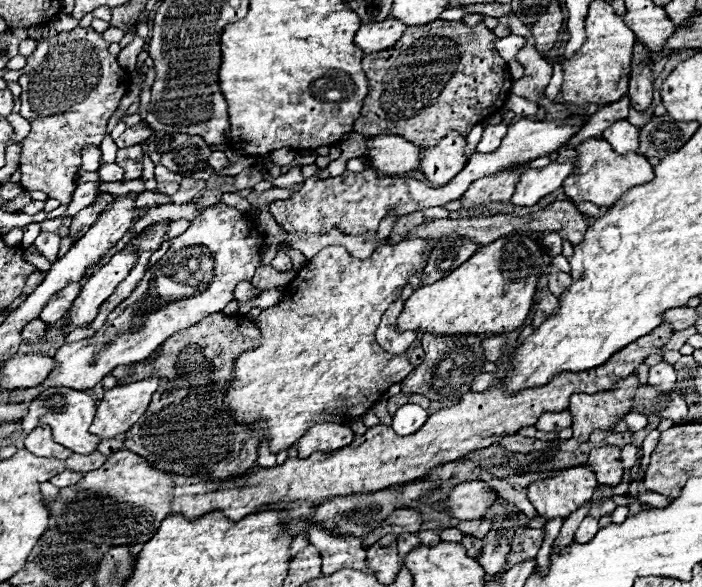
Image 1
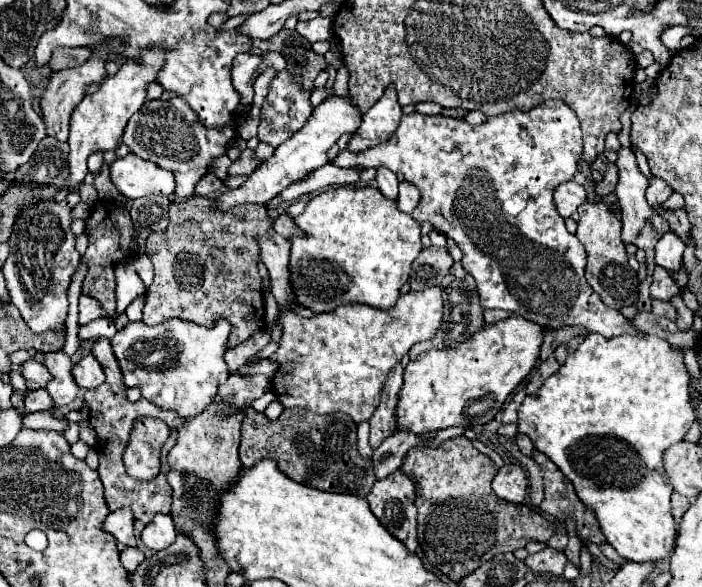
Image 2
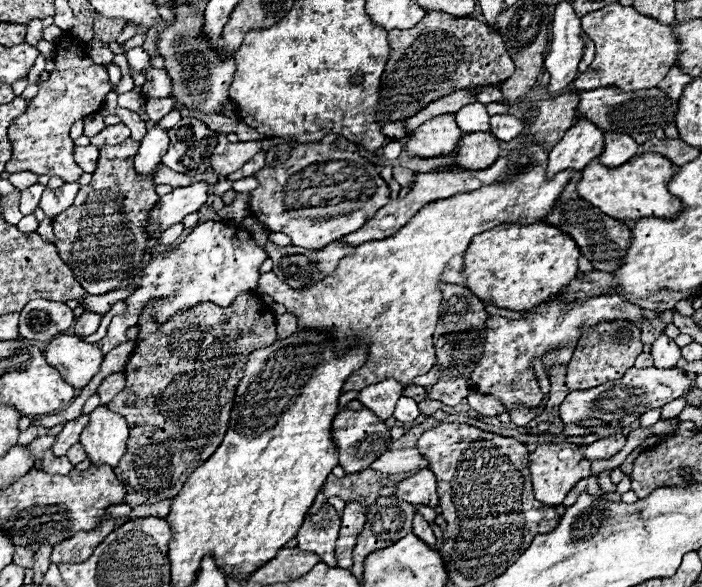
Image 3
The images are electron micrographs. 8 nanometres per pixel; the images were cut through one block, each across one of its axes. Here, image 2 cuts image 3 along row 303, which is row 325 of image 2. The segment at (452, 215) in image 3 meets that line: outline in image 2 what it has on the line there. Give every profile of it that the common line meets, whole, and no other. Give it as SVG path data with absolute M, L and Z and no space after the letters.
M426 288L402 294L388 310L344 304L312 318L302 318L290 310L280 312L276 322L282 328L282 338L276 354L270 356L280 364L272 378L276 400L282 402L284 408L302 406L316 414L340 410L356 424L370 420L392 366L396 366L416 342L434 338L442 324L442 310L442 290Z

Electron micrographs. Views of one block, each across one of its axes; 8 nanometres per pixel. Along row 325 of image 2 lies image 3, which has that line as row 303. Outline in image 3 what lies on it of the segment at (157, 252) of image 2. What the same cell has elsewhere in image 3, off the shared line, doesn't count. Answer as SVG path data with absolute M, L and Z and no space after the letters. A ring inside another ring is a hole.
M242 292L228 308L220 308L212 302L200 302L194 308L176 312L164 324L156 324L152 320L154 302L156 298L150 300L140 314L140 334L124 370L126 390L108 404L108 408L116 414L122 414L130 426L128 452L120 460L120 466L114 468L114 472L126 488L124 504L132 508L174 498L182 490L192 470L216 452L228 428L232 398L236 382L242 374L244 358L252 350L268 346L268 342L276 340L276 318L270 306L264 304L256 292ZM126 392L134 392L138 396L132 408L124 406Z

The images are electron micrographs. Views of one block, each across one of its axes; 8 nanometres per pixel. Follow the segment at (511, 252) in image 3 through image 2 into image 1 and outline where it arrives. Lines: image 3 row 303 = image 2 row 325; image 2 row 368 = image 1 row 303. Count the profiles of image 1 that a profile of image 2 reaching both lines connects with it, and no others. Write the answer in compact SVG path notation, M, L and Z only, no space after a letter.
M510 234L496 242L482 246L464 266L456 268L446 278L422 286L406 300L398 318L398 330L412 330L416 334L508 334L526 320L536 282L550 264L550 256L540 242Z

